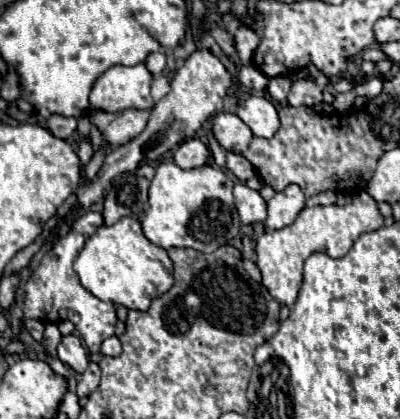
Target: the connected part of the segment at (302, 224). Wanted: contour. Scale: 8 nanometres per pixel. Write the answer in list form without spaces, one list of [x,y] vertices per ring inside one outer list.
[[[359,192],[347,206],[333,204],[333,206],[303,208],[291,226],[281,230],[267,230],[261,236],[261,242],[257,238],[255,264],[261,270],[261,282],[281,306],[291,308],[301,288],[305,258],[309,258],[313,252],[323,252],[329,254],[331,258],[343,258],[361,234],[373,232],[381,226],[383,226],[383,216],[379,214],[377,202],[367,192]]]

